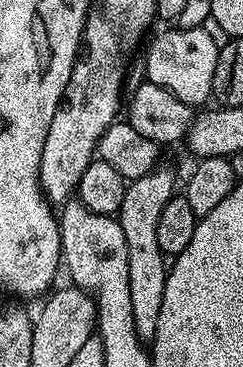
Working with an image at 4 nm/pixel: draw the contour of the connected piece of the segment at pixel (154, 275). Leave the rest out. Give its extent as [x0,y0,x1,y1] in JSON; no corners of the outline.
[117,167,176,342]

